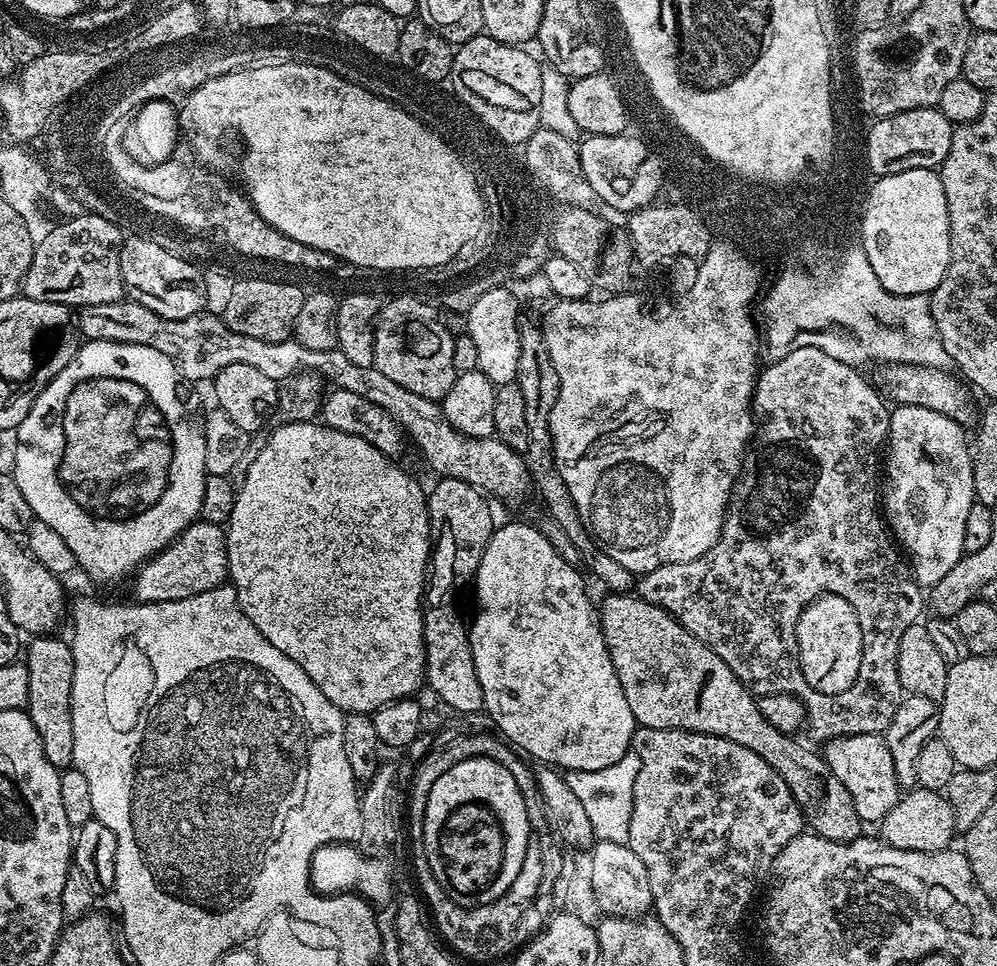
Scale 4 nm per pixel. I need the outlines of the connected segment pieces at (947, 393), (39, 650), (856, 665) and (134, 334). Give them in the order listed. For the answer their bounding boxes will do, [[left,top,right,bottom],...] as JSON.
[[874,363,978,426],[26,634,74,770],[796,593,864,693],[78,298,530,500]]

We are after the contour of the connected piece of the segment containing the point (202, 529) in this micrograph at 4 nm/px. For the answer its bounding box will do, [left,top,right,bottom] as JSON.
[135,519,228,604]

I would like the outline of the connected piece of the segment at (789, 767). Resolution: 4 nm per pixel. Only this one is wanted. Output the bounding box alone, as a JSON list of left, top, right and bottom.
[599,592,862,842]

